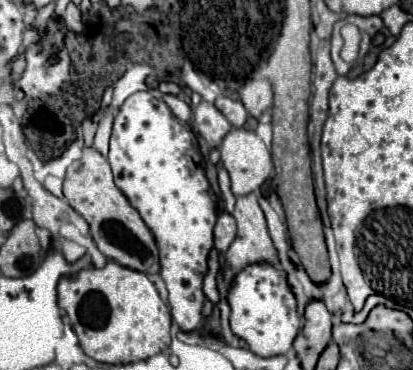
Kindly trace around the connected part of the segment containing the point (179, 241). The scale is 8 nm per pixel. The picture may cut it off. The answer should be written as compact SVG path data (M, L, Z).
M137 92L129 96L119 108L113 124L109 164L113 168L115 184L129 198L129 202L139 210L145 224L151 228L161 258L161 278L169 290L171 314L181 332L195 332L201 324L201 308L205 302L201 284L207 272L207 254L213 248L213 226L217 222L217 200L209 188L203 168L203 156L195 134L183 126L167 104L155 98L151 92Z

